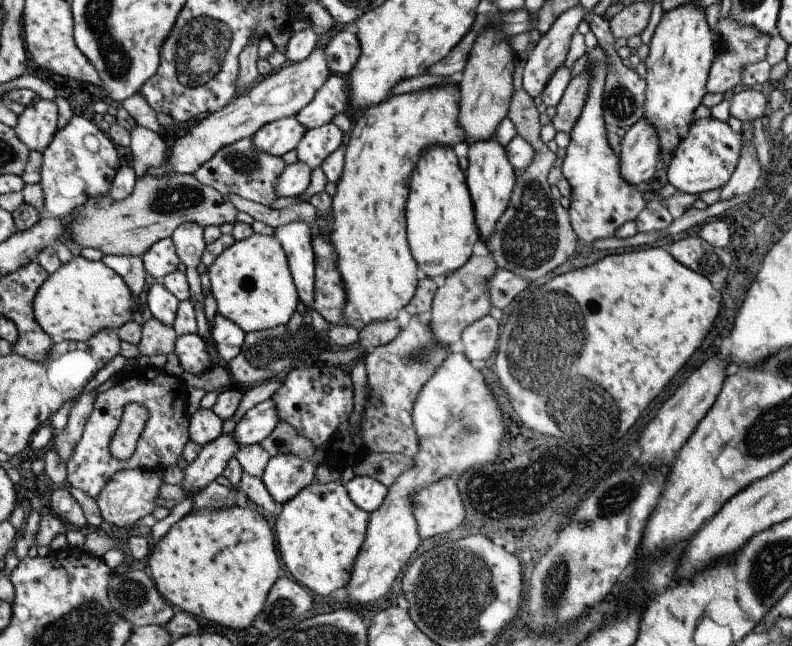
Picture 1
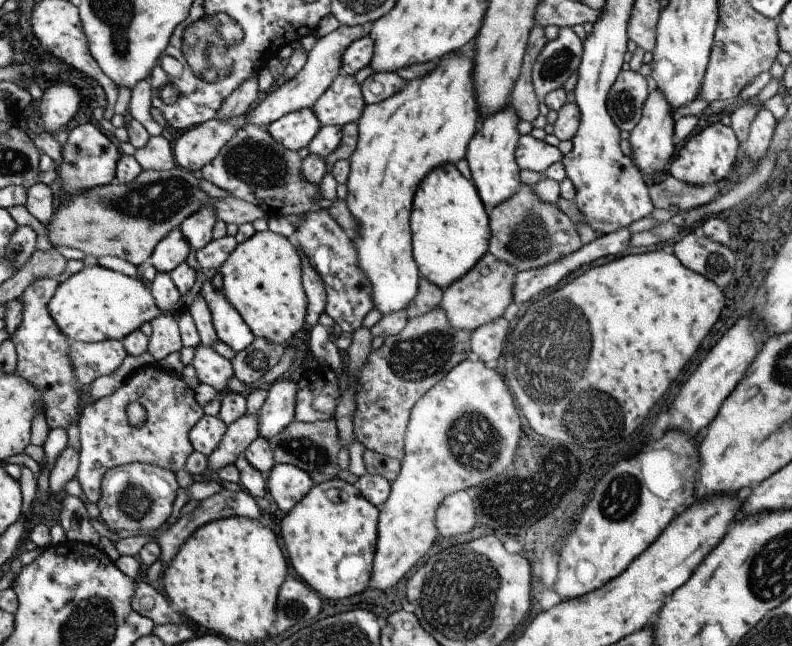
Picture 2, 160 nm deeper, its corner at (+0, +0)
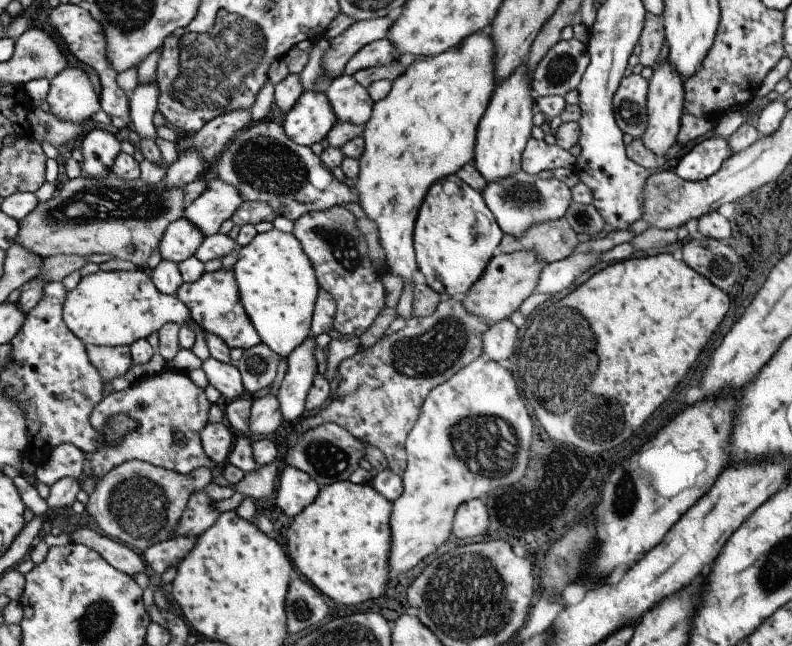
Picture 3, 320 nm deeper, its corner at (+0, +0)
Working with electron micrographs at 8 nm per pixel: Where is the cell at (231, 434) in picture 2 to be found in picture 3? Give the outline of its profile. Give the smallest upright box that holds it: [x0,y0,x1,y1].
[247,394,281,436]

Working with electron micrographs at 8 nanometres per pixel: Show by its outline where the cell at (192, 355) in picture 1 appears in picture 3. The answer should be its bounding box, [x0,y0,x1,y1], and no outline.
[200,358,244,402]

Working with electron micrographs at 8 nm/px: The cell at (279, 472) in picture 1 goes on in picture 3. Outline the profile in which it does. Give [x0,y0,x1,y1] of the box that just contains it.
[274,465,320,519]

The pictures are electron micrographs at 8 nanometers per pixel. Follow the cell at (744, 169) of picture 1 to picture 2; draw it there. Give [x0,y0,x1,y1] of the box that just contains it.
[742,106,776,166]

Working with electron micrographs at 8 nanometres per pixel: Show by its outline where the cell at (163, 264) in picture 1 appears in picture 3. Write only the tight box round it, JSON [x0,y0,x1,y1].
[158,217,204,263]

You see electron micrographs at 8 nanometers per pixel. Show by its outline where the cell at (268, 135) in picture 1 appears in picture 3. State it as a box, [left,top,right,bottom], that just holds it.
[281,91,337,147]

